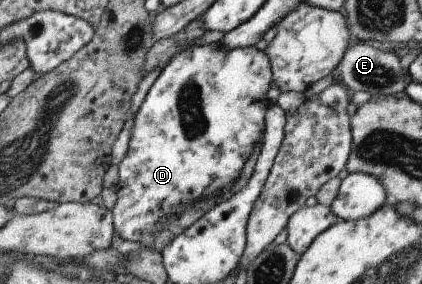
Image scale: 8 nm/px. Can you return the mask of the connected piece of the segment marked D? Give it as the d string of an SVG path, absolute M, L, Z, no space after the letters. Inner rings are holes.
M218 41L193 45L176 53L161 68L135 112L126 154L117 164L118 198L111 213L113 227L124 243L159 253L177 234L221 202L224 196L219 198L219 191L231 187L254 145L261 142L265 110L270 105L266 98L270 82L268 57L254 45L232 50L223 49ZM192 200L194 204L186 212L172 213Z

